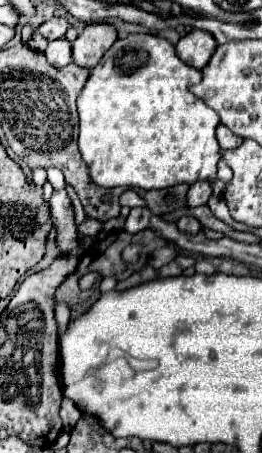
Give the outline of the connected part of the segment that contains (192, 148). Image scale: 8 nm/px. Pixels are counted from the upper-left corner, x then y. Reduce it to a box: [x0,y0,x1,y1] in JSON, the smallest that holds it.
[78,34,224,196]

